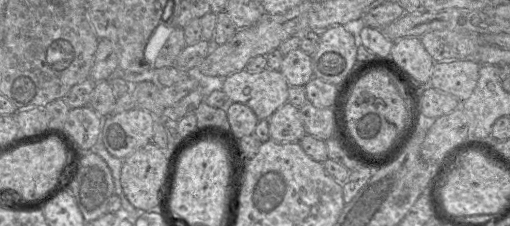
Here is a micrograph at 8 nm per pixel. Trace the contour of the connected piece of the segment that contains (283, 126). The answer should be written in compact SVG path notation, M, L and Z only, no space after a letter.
M287 102L269 119L270 138L279 143L299 142L306 135L299 108Z

